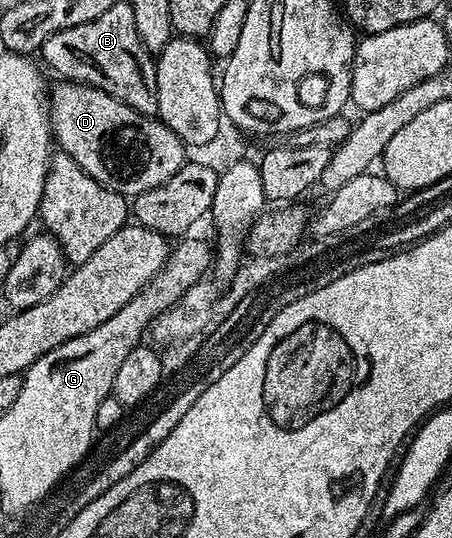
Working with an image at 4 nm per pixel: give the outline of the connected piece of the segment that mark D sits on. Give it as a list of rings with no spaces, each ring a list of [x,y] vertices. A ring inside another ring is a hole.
[[[69,81],[58,83],[50,91],[52,134],[59,150],[74,157],[94,181],[125,197],[135,197],[162,185],[184,167],[185,143],[159,118],[145,118],[100,88]],[[143,147],[144,171],[135,167]]]

